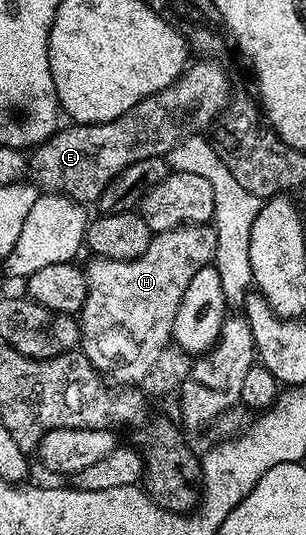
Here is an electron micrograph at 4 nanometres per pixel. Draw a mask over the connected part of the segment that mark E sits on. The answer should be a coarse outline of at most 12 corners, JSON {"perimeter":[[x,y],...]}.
{"perimeter":[[218,60],[116,120],[33,147],[45,191],[92,204],[124,168],[169,155],[226,109]]}

